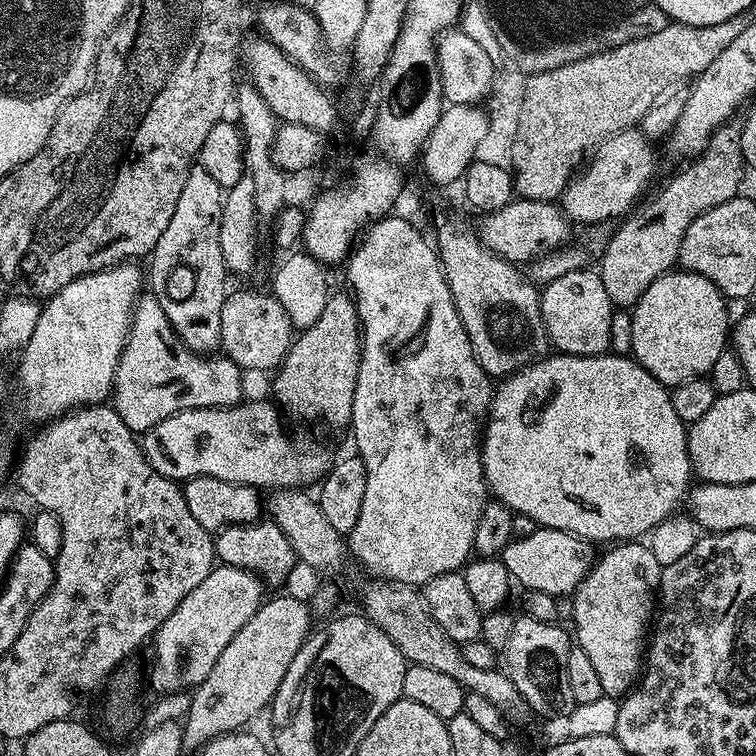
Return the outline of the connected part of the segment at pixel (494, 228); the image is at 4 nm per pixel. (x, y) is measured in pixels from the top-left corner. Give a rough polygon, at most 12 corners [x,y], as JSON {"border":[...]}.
{"border":[[513,198],[481,215],[484,247],[517,266],[565,247],[556,202]]}

